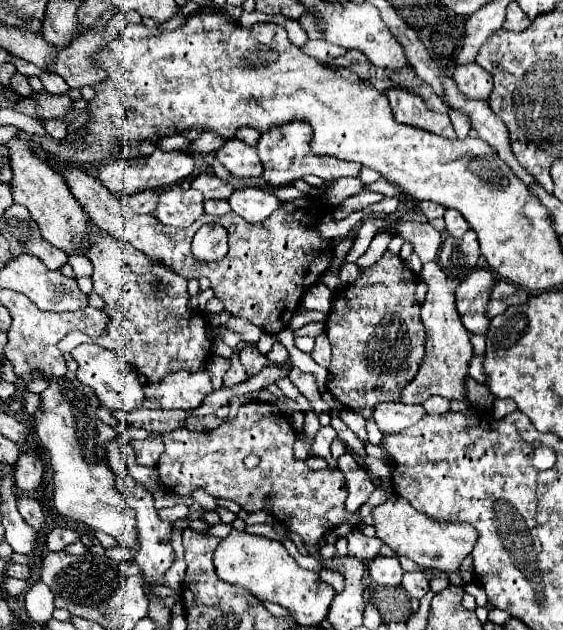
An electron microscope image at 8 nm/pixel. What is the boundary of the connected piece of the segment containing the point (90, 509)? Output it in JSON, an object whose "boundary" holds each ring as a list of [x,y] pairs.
{"boundary":[[[75,378],[49,379],[49,389],[41,393],[41,409],[35,415],[37,435],[51,455],[53,503],[55,509],[73,521],[85,523],[117,539],[123,547],[135,549],[135,511],[115,489],[115,479],[105,459],[105,443],[117,433],[97,419],[99,399]]]}

